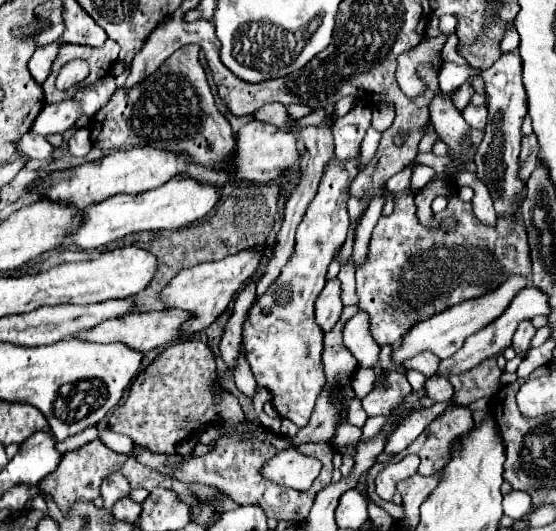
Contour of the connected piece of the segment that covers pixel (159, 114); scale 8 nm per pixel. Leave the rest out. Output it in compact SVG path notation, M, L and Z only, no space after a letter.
M188 44L176 50L164 64L150 74L142 84L136 84L130 92L122 92L120 88L114 92L110 102L96 112L92 118L92 142L100 150L128 150L134 146L152 146L170 152L186 152L194 164L204 168L228 168L228 156L232 156L232 148L236 146L236 134L230 128L230 122L218 112L214 104L214 96L206 82L204 68L198 60L200 48L196 44Z

